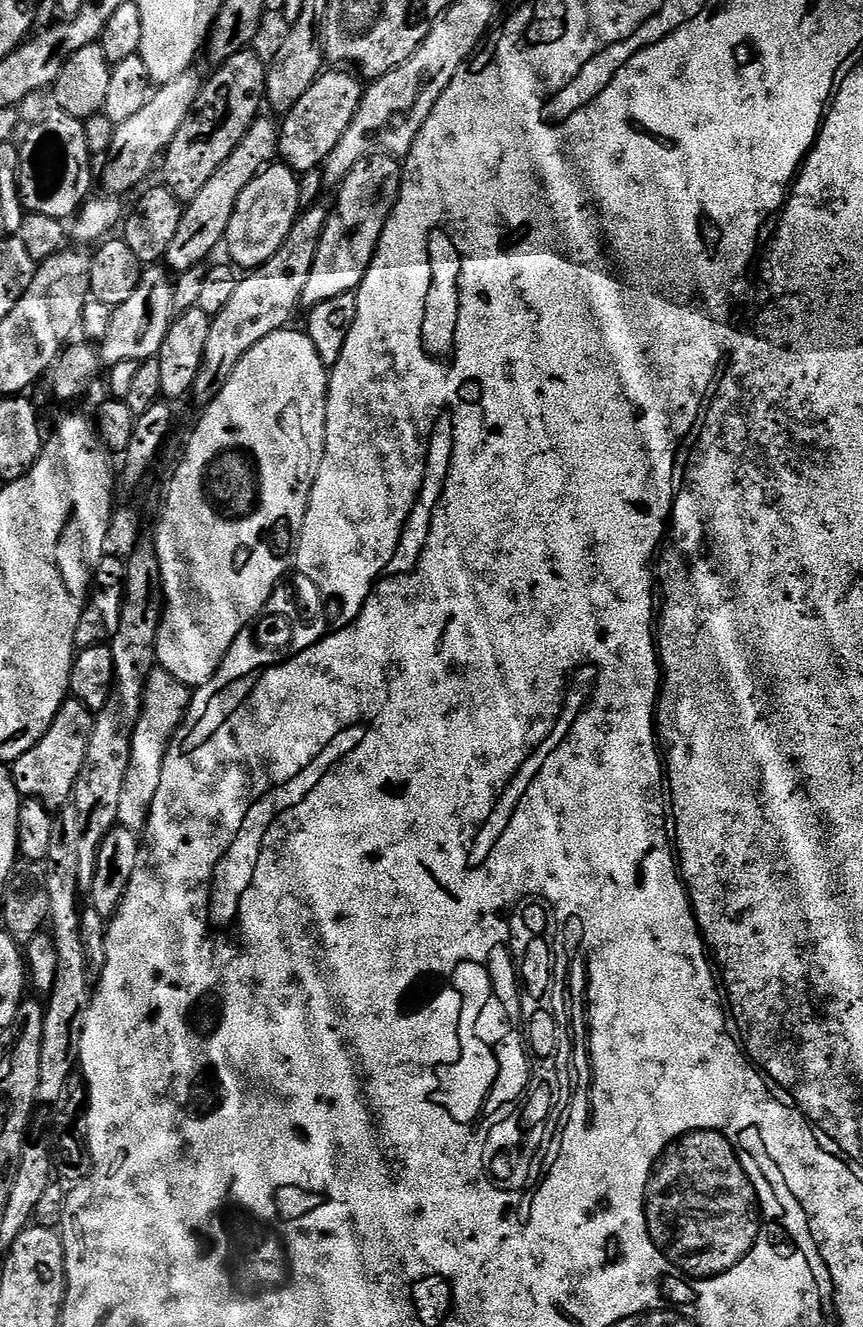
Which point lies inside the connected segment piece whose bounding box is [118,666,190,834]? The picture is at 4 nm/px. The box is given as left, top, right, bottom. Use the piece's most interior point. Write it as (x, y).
(166, 700)

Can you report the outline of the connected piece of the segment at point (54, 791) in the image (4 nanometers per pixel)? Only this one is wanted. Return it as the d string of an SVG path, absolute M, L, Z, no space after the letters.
M69 698L60 705L58 714L54 722L42 734L42 738L22 758L13 760L10 765L10 771L14 778L14 786L20 791L21 797L42 802L50 810L59 810L71 801L72 791L78 782L78 774L82 774L82 762L86 762L86 746L90 746L90 734L92 733L93 713L88 711L88 707L75 698Z

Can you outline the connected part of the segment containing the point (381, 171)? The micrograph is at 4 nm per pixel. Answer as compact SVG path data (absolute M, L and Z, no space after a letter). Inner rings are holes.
M373 154L362 158L346 174L346 178L338 186L340 197L337 198L336 205L331 205L328 213L326 230L322 234L314 266L310 270L310 278L306 278L306 290L302 290L305 309L309 310L318 303L347 292L355 293L359 288L382 238L388 215L396 205L401 179L401 161L387 154Z

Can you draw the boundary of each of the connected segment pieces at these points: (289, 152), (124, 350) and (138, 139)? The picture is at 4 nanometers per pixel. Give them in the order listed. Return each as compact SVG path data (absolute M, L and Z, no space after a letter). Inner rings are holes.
M325 70L320 73L320 77L314 82L314 86L310 86L310 90L306 90L306 94L302 94L302 98L298 98L298 102L294 102L294 106L283 117L282 123L279 125L280 147L278 156L283 163L287 164L293 172L303 174L321 167L325 158L330 154L330 150L334 150L334 146L338 146L342 134L346 134L346 126L350 126L350 122L354 122L354 114L358 110L358 106L364 97L365 85L362 83L359 75L353 74L348 70Z
M148 266L141 271L138 290L127 302L122 302L117 308L111 309L112 321L104 339L99 341L100 356L93 345L88 342L73 343L65 347L54 364L56 377L52 380L52 388L60 400L72 400L84 392L88 379L100 368L100 360L105 366L113 366L123 360L139 362L157 357L160 347L168 333L168 327L173 322L172 286L174 280L169 269L164 266Z
M193 66L178 78L159 85L152 93L152 99L138 110L126 122L116 125L114 142L110 157L105 161L106 166L102 172L103 188L107 193L122 196L122 193L134 189L148 176L152 167L157 167L158 161L167 152L170 142L174 142L174 134L182 130L182 122L192 114L196 107L196 100L206 83L205 73L199 72L199 67Z

